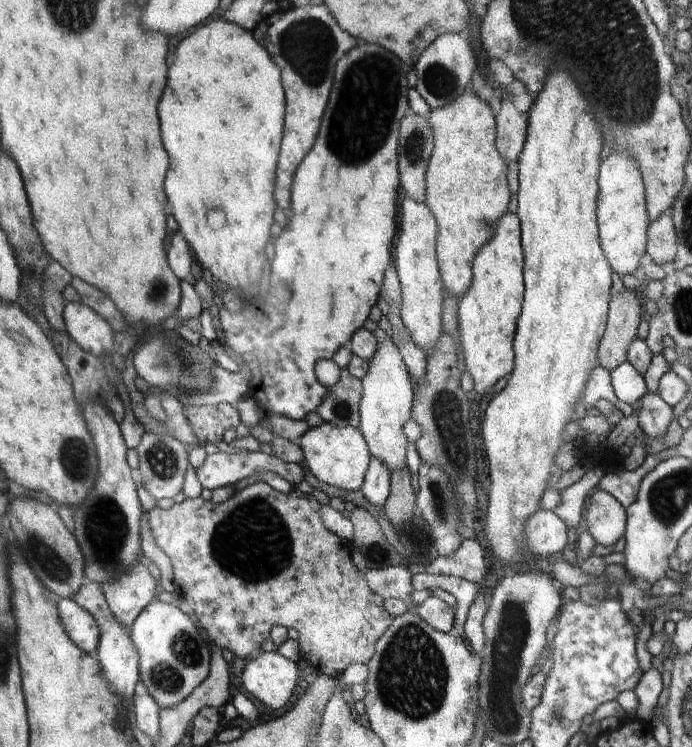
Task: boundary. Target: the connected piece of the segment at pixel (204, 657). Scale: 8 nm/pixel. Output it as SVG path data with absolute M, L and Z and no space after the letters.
M155 598L138 614L131 628L132 640L135 641L136 648L139 649L139 678L142 678L144 686L161 710L178 706L208 676L210 648L208 648L206 640L200 636L198 626L192 622L192 618L188 614L184 614L180 610L176 603L164 603Z

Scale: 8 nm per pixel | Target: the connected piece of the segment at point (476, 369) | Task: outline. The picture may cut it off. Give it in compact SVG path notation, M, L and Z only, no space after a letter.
M516 213L504 214L496 224L491 240L476 254L471 288L458 302L460 350L466 369L474 380L474 390L486 394L500 378L515 368L514 340L522 314L524 252L521 245L521 222Z

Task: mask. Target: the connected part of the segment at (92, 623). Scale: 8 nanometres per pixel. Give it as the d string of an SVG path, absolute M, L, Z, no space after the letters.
M58 599L59 616L72 642L88 654L96 654L99 648L99 624L87 609L73 599Z

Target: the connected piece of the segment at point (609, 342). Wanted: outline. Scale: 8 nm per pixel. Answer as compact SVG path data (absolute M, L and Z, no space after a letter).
M626 290L612 296L607 332L599 345L599 362L610 372L627 361L630 344L636 340L644 312L636 298L636 290Z

